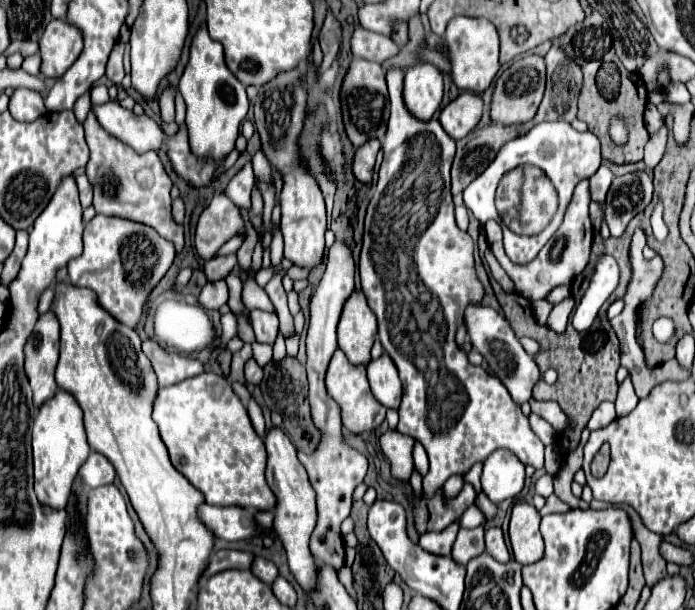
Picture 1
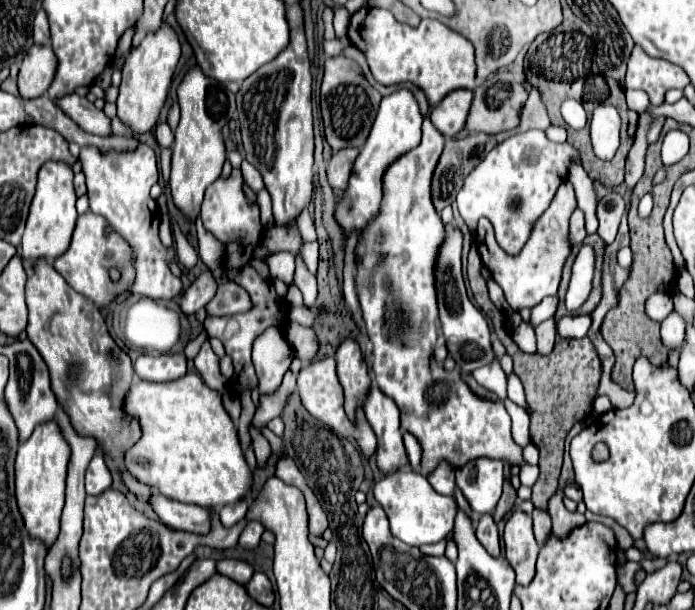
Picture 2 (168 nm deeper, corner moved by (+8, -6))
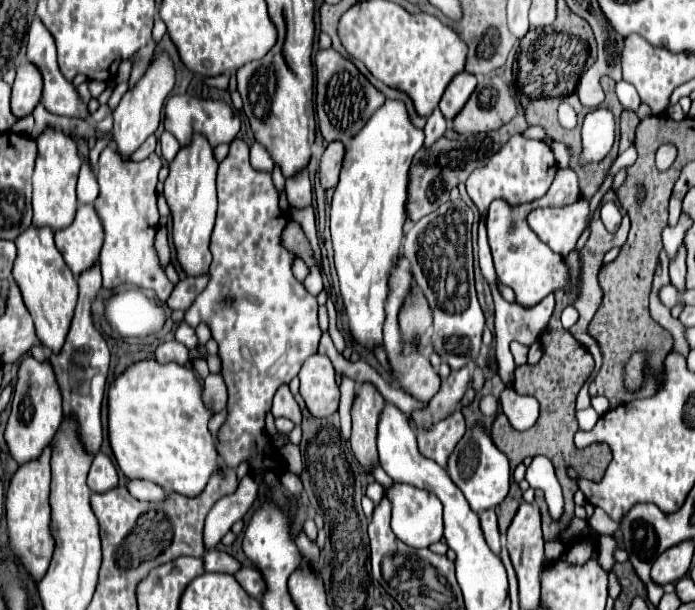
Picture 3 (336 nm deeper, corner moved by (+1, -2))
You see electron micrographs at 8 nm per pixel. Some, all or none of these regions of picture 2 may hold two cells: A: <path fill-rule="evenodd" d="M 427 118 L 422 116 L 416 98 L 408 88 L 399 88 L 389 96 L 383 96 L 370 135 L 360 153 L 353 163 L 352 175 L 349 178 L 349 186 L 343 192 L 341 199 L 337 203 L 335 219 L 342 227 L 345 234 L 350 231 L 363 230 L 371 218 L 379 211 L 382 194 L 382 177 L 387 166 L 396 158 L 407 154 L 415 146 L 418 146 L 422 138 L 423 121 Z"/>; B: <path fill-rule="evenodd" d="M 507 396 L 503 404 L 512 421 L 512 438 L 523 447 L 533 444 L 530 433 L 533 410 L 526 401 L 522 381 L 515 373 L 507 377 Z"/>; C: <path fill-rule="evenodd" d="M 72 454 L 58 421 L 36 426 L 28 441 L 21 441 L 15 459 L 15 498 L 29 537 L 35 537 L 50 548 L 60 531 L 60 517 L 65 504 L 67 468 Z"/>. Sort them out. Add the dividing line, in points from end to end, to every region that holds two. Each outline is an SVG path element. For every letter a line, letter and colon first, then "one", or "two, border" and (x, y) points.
A: one
B: two, border (508, 399), (519, 405), (529, 415)
C: one

